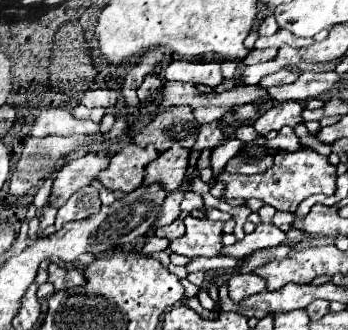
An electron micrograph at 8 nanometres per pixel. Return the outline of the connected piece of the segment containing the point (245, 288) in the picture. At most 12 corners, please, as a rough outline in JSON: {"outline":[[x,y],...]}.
{"outline":[[257,274],[229,278],[229,298],[237,302],[267,284]]}

